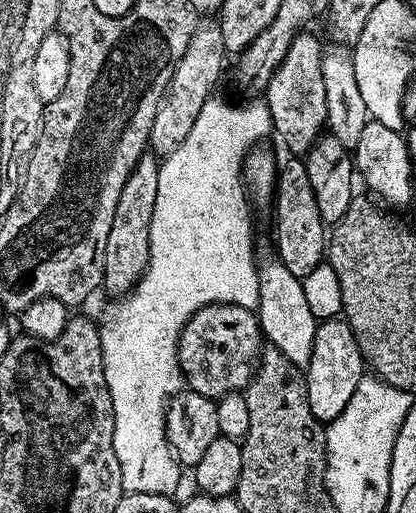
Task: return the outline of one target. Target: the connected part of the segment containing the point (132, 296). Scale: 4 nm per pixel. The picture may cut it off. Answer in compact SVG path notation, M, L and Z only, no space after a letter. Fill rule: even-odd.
M211 96L204 104L204 108L196 122L192 124L192 130L188 136L184 136L184 142L176 147L172 153L165 155L160 162L160 181L156 187L156 208L152 208L152 226L148 232L148 244L150 245L150 259L146 265L146 271L142 278L128 294L123 294L114 302L100 317L100 344L102 345L102 359L104 360L104 376L108 384L108 392L112 396L112 408L114 409L114 447L116 448L116 460L120 460L120 476L122 488L125 493L148 492L149 494L177 495L178 485L182 482L183 467L174 456L170 448L170 442L166 438L166 407L168 400L183 389L184 379L182 369L178 363L178 341L186 322L197 310L212 304L236 304L240 308L254 310L258 305L260 296L259 263L254 263L254 218L250 215L252 202L247 195L246 185L243 182L242 166L245 164L246 155L251 149L257 147L263 140L271 137L270 110L265 101L250 102L247 106L233 106L225 102L219 96Z

